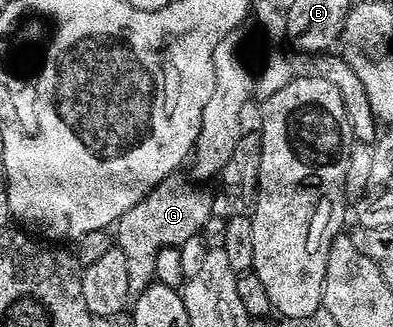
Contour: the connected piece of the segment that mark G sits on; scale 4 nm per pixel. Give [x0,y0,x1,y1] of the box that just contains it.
[114,172,214,296]

